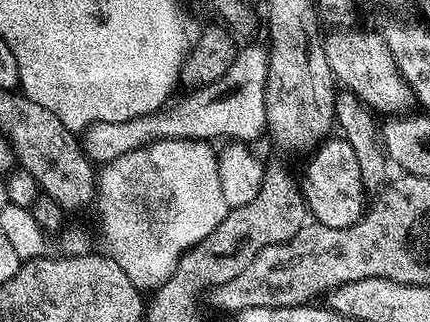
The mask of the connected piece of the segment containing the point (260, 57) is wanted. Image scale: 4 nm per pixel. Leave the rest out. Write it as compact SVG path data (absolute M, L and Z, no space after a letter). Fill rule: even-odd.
M255 42L248 43L238 49L238 56L231 68L222 76L219 81L215 81L201 88L192 89L179 100L168 103L165 107L156 112L148 112L145 115L135 116L133 119L121 120L117 124L119 139L119 150L123 153L131 153L135 149L145 148L157 141L168 139L182 140L205 140L212 141L213 138L228 138L235 142L252 142L251 140L263 136L266 131L266 116L264 92L266 88L266 78L268 76L268 49L261 48Z

